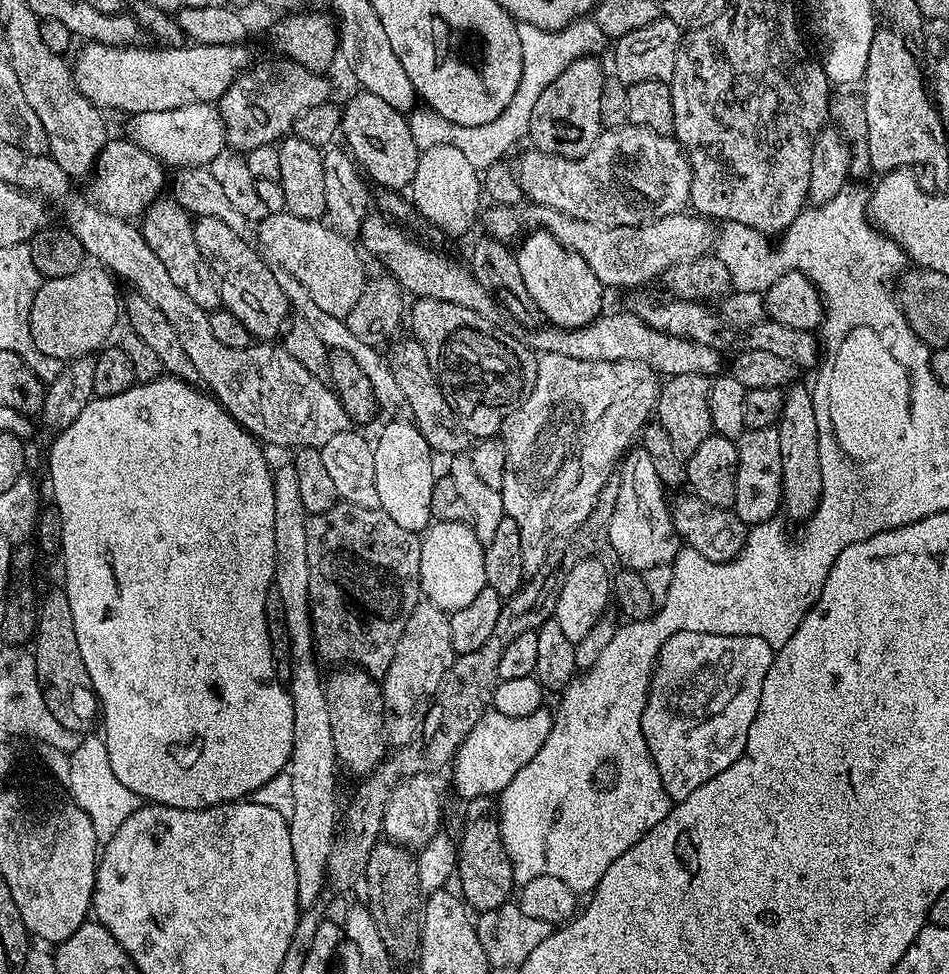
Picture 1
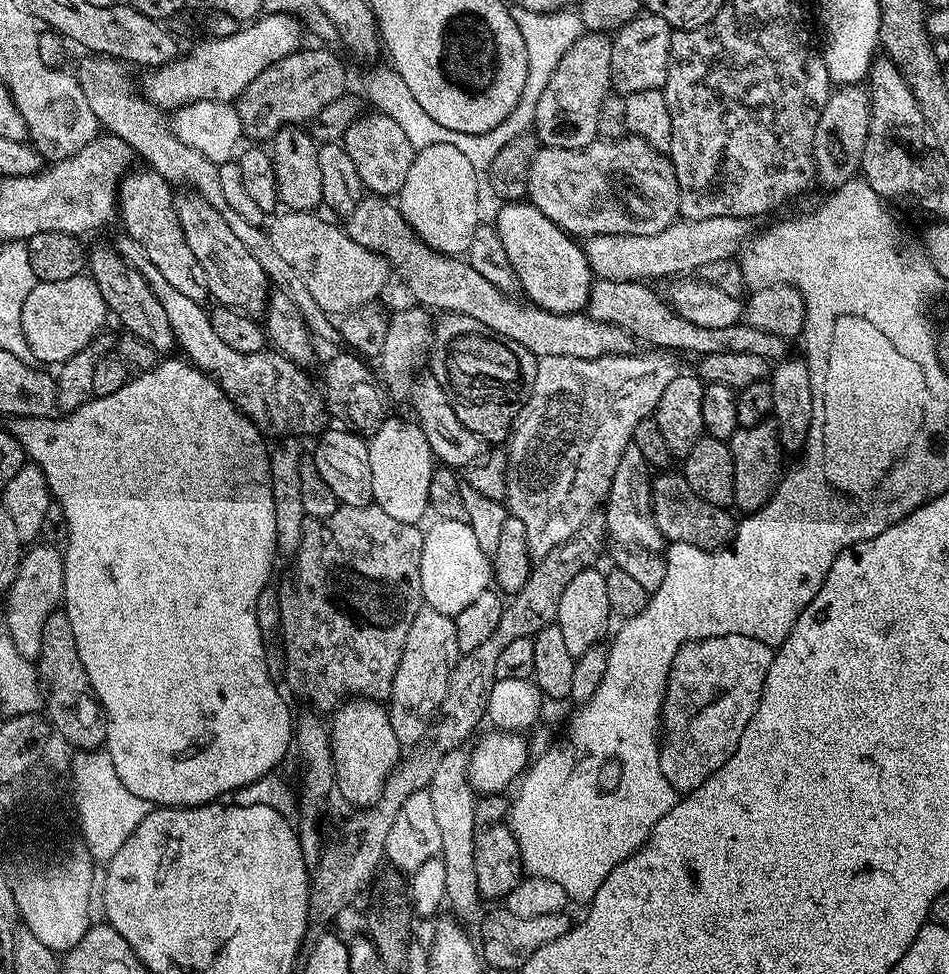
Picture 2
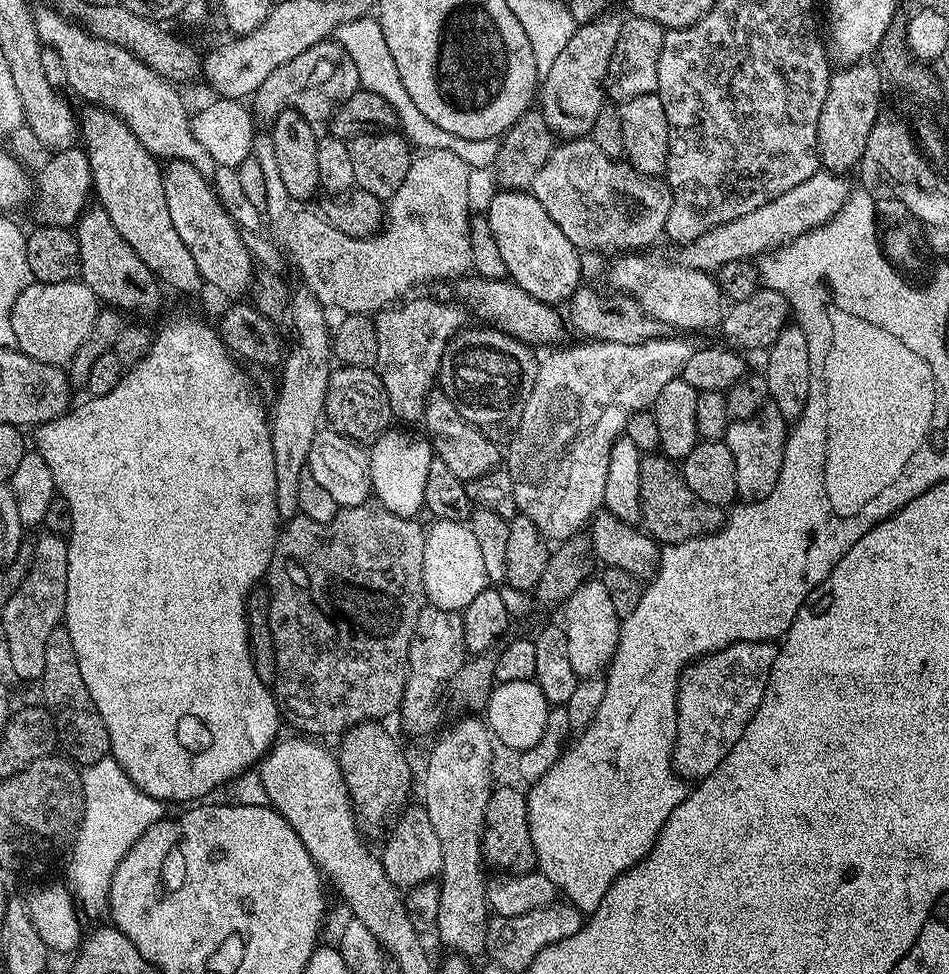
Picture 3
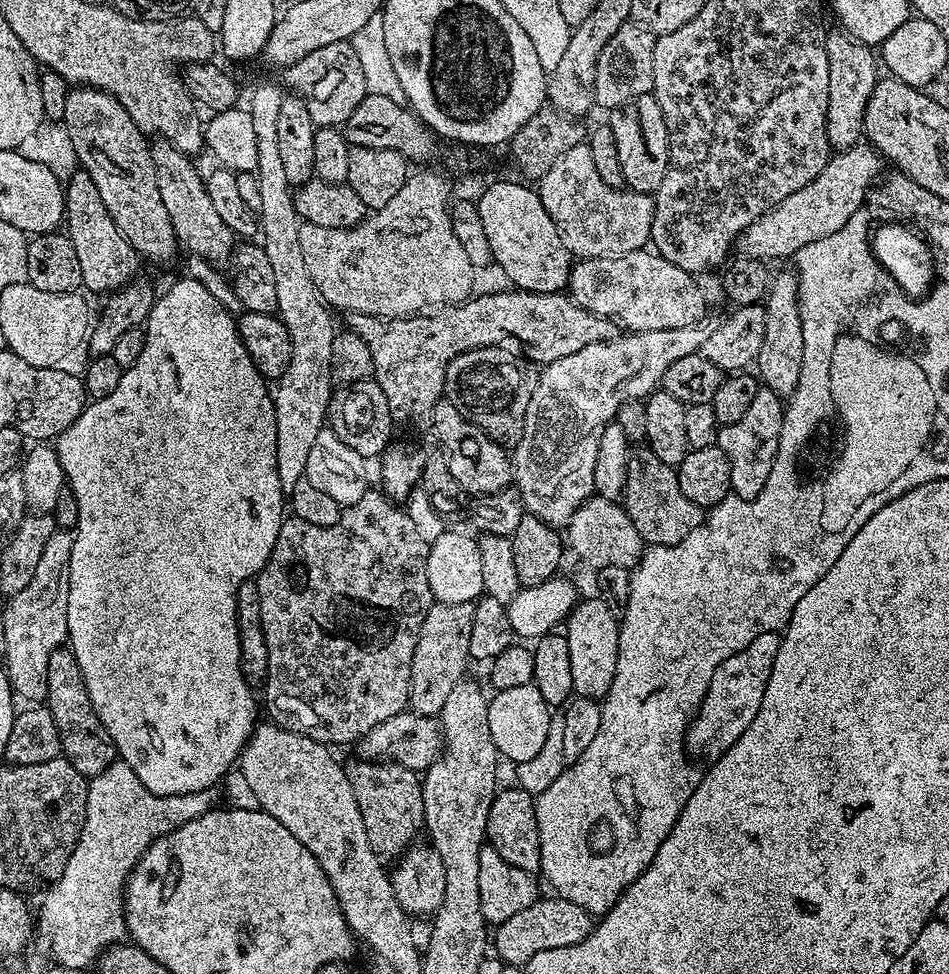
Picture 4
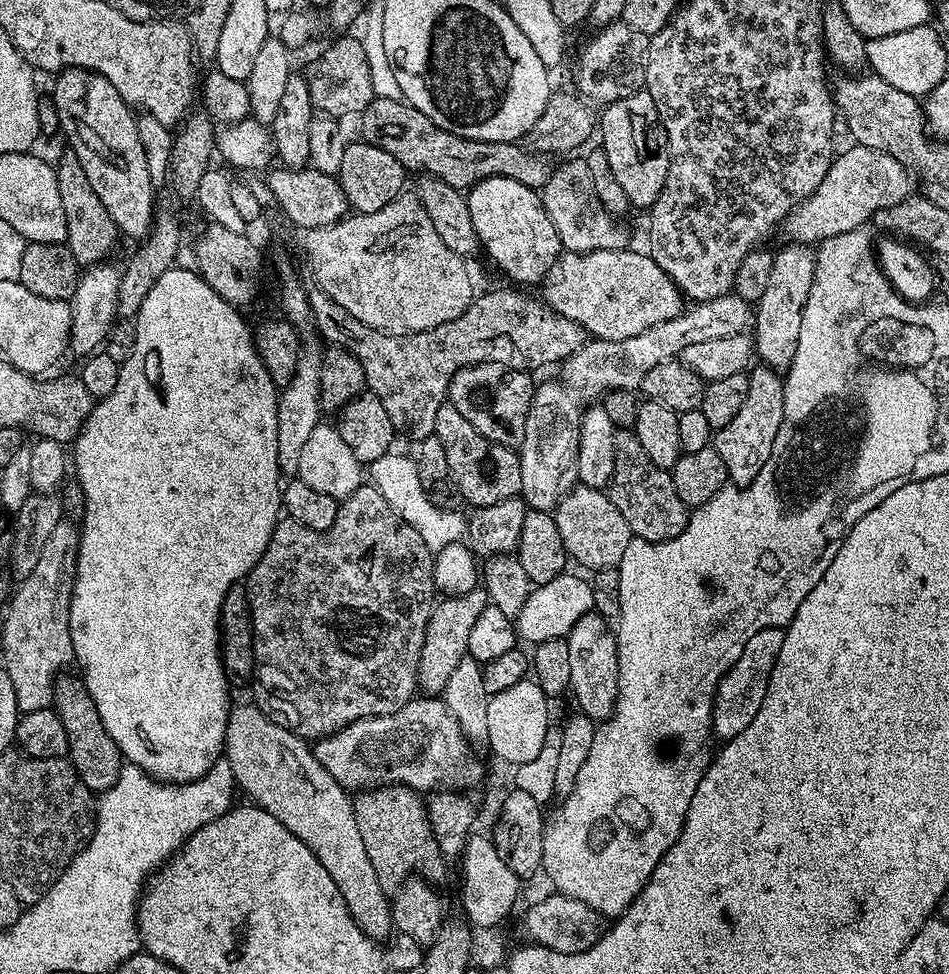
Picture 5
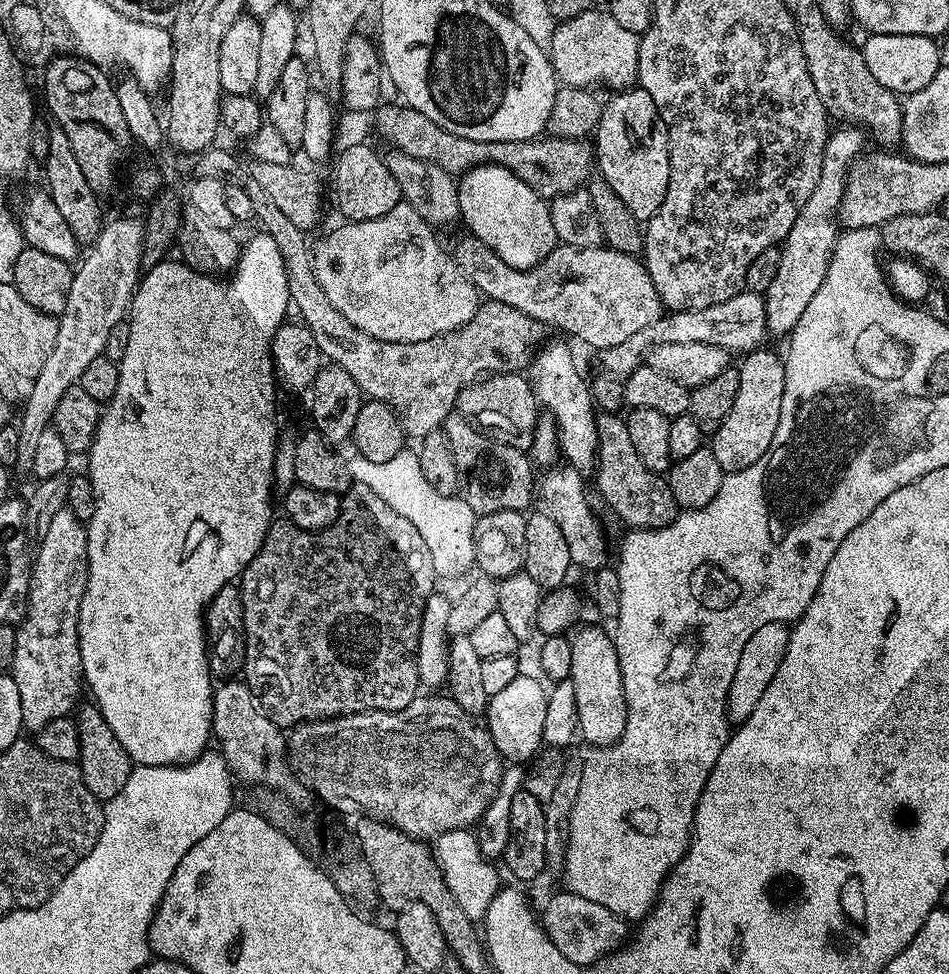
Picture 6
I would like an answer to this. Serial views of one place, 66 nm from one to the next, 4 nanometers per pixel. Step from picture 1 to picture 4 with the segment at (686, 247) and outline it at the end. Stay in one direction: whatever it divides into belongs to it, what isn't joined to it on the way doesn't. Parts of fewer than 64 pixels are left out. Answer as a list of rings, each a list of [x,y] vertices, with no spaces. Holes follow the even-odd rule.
[[[864,142],[837,151],[814,182],[802,186],[802,190],[794,190],[790,198],[746,226],[738,240],[739,255],[765,262],[784,260],[787,256],[789,259],[795,257],[802,246],[810,246],[810,242],[818,242],[818,238],[826,238],[834,234],[834,230],[842,230],[842,226],[846,226],[846,222],[865,207],[868,193],[881,175],[880,162],[881,154]]]

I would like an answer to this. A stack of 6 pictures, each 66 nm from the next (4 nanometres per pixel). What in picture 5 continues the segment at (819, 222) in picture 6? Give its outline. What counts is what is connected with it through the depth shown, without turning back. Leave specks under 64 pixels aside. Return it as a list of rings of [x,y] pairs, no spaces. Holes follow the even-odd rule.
[[[789,243],[788,248],[774,255],[774,266],[770,269],[770,279],[762,298],[754,304],[754,352],[759,363],[765,368],[787,370],[794,362],[794,354],[798,350],[798,333],[802,330],[802,310],[806,306],[806,298],[810,298],[810,286],[814,282],[816,254],[809,245]]]

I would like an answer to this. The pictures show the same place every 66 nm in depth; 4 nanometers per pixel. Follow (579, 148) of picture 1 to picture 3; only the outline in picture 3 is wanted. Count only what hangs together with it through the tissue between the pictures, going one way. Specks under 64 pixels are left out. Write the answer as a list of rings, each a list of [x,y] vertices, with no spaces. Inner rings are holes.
[[[616,10],[603,12],[598,18],[579,25],[576,33],[558,53],[554,66],[542,77],[538,88],[538,110],[546,118],[553,136],[561,141],[587,137],[594,126],[594,118],[606,106],[604,79],[608,76],[610,54],[618,46],[618,34],[622,34],[625,17]]]

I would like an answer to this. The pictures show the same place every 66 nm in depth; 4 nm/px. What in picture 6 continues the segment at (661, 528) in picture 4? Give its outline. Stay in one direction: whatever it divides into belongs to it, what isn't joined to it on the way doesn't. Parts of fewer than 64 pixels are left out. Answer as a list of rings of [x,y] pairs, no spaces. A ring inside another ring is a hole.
[[[600,412],[596,418],[596,454],[594,457],[594,473],[596,472],[596,488],[608,508],[620,520],[633,528],[662,528],[677,515],[676,500],[670,494],[667,479],[663,475],[651,472],[638,458],[638,450],[634,450],[634,442],[630,439],[628,421],[623,415],[611,412]]]

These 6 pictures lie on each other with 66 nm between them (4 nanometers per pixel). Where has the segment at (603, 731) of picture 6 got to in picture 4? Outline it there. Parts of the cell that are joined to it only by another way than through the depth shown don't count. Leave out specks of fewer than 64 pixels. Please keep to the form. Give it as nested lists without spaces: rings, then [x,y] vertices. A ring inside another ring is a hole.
[[[584,598],[567,616],[566,635],[570,646],[572,691],[577,697],[599,701],[608,695],[610,682],[614,682],[614,670],[618,666],[620,620],[613,616],[604,600]]]

